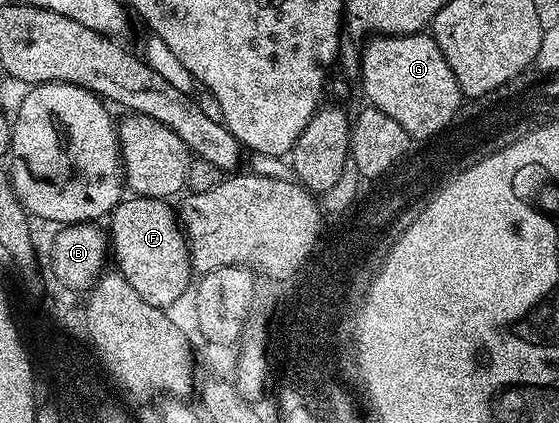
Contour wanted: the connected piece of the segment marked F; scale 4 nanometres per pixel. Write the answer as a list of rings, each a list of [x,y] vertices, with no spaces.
[[[127,196],[109,215],[109,246],[113,252],[115,249],[118,273],[129,280],[129,285],[141,300],[145,300],[145,304],[160,308],[171,308],[193,286],[187,235],[183,232],[178,213],[167,206],[170,205],[162,198]]]

